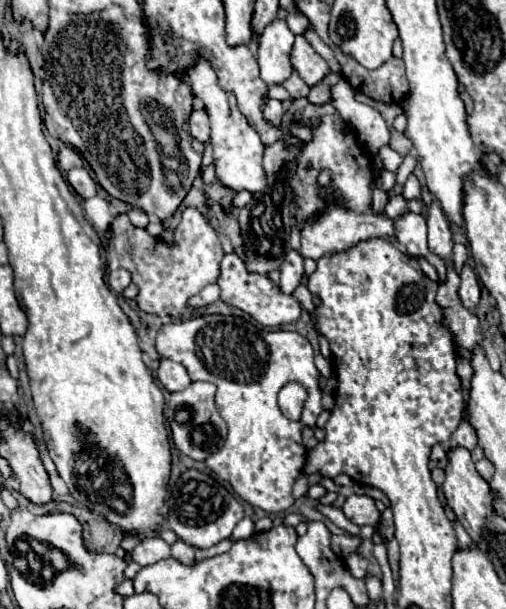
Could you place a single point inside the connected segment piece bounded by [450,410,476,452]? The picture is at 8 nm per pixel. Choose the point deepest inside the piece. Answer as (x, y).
(465, 436)

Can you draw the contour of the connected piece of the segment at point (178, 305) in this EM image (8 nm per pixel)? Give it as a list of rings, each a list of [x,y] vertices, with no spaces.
[[[192,206],[182,210],[182,220],[174,230],[172,242],[150,236],[148,230],[134,226],[128,214],[118,214],[112,220],[112,246],[122,268],[124,260],[130,260],[128,270],[132,274],[132,284],[138,286],[138,308],[156,316],[182,314],[190,296],[198,294],[206,284],[216,282],[220,274],[218,264],[224,254],[218,232],[212,228],[208,218]]]

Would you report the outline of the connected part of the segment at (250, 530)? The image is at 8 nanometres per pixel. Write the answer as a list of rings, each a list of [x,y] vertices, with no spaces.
[[[246,516],[236,524],[236,528],[232,532],[232,540],[244,540],[244,538],[250,538],[252,534],[254,534],[254,522]]]

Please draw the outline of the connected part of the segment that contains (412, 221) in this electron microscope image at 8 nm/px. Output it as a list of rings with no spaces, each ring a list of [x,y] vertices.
[[[404,214],[402,218],[394,220],[396,226],[396,236],[394,240],[398,240],[400,244],[404,244],[408,248],[410,256],[424,256],[440,274],[440,282],[444,282],[444,258],[432,254],[428,250],[428,242],[426,242],[426,220],[422,214]]]

